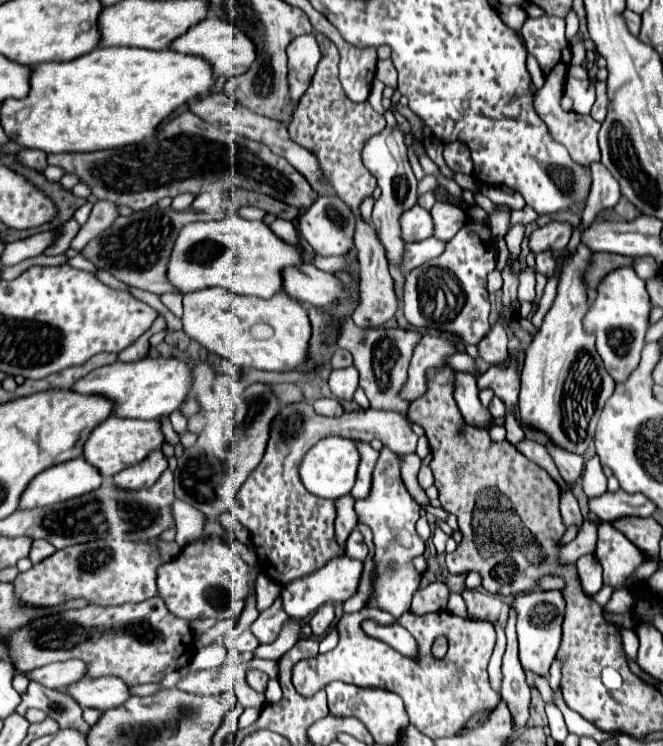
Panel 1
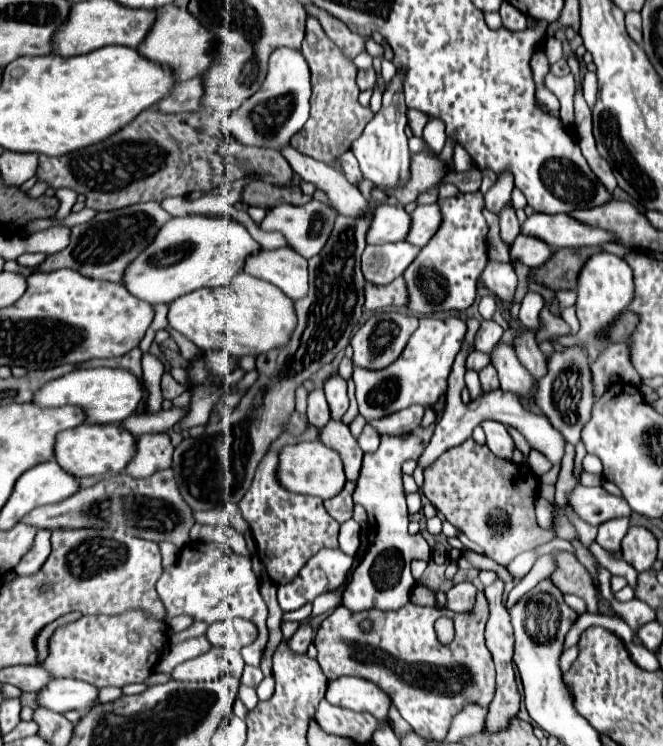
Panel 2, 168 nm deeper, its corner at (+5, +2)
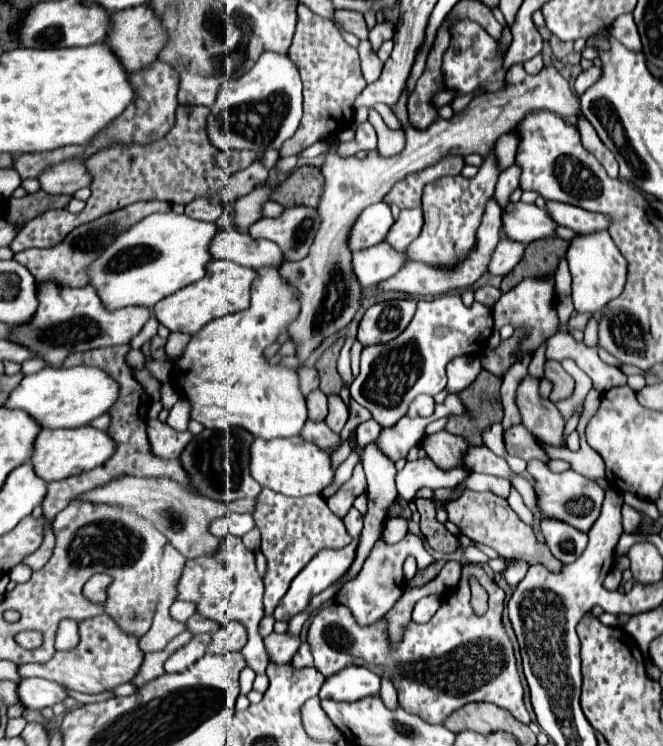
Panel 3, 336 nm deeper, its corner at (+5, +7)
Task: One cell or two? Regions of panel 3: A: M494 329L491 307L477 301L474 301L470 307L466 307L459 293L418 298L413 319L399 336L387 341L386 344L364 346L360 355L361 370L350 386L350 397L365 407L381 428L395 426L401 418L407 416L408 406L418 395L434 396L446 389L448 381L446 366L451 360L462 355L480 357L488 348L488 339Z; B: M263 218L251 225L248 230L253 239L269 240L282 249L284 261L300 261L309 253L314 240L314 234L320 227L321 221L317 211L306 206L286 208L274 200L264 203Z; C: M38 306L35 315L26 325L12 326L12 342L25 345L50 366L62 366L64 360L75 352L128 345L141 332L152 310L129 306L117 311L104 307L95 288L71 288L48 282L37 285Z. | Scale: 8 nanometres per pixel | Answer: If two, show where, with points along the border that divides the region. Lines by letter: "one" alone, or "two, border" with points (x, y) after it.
A: one
B: two, border (286, 208), (277, 217), (264, 216)
C: one

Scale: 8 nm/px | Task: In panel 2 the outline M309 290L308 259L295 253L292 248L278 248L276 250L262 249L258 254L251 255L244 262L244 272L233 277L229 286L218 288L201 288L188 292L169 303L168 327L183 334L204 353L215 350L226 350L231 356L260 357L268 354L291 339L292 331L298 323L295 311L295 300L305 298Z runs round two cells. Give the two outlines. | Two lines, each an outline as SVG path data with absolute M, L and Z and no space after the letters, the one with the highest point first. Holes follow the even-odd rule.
M291 247L262 249L244 262L244 272L277 286L294 301L305 298L309 290L308 259Z
M240 272L229 286L201 288L169 303L168 327L191 340L203 354L226 350L237 358L260 357L291 339L298 323L294 304L277 286Z

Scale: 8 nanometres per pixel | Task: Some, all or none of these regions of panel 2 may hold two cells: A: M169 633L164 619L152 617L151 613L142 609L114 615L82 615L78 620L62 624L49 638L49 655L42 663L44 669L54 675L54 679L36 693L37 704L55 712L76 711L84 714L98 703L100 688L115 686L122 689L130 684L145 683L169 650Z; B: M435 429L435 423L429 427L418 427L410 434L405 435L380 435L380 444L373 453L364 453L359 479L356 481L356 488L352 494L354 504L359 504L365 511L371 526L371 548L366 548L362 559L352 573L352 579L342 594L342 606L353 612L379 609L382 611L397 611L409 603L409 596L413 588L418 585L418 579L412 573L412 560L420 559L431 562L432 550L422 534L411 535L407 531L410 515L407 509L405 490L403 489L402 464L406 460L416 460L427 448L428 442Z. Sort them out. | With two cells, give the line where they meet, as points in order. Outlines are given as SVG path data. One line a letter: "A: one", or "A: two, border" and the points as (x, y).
A: two, border (54, 677), (82, 679), (98, 689)
B: one

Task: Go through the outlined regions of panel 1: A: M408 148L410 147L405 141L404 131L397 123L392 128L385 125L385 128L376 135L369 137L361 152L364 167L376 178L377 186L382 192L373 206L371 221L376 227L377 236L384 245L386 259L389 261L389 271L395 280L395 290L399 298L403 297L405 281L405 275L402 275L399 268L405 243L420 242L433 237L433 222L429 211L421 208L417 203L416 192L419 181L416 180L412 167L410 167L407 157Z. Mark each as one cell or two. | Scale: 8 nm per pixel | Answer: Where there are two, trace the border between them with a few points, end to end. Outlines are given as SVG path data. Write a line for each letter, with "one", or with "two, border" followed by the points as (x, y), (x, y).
A: two, border (416, 203), (399, 215), (400, 238), (404, 243)

